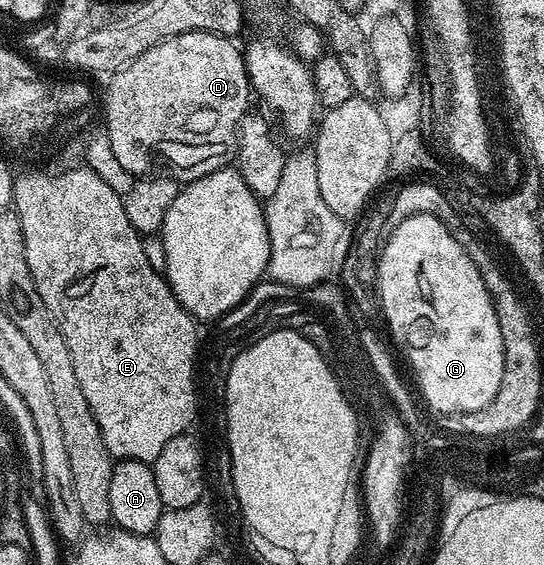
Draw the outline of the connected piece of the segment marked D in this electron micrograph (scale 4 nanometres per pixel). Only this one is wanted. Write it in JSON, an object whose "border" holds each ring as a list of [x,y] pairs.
{"border":[[[211,31],[183,32],[181,35],[171,36],[169,39],[155,44],[154,47],[148,48],[137,59],[131,60],[108,79],[110,82],[109,87],[105,90],[105,122],[103,122],[103,128],[111,140],[111,149],[115,151],[115,157],[119,159],[119,164],[123,164],[123,168],[127,168],[127,172],[131,172],[134,176],[142,173],[141,146],[151,157],[166,162],[173,169],[170,170],[172,177],[182,183],[193,182],[195,179],[207,176],[216,170],[224,170],[236,159],[237,129],[241,126],[243,116],[250,109],[251,87],[245,71],[245,56],[242,47],[236,46],[235,43],[237,42],[232,37],[212,34]]]}

